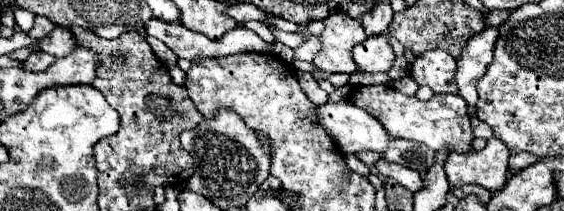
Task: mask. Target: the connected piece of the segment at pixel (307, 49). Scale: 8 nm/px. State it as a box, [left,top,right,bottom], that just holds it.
[295,36,319,60]

